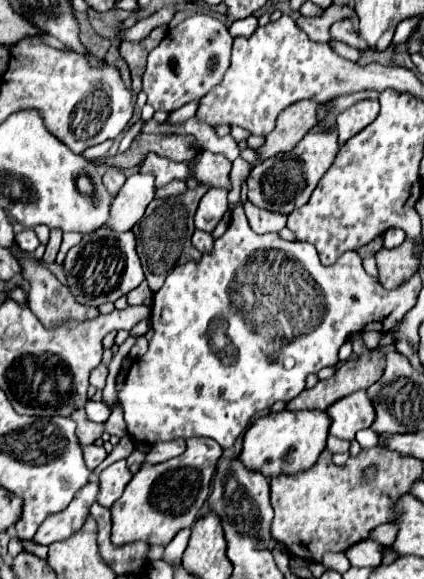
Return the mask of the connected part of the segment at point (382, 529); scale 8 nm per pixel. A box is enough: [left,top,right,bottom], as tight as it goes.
[370,524,396,546]

